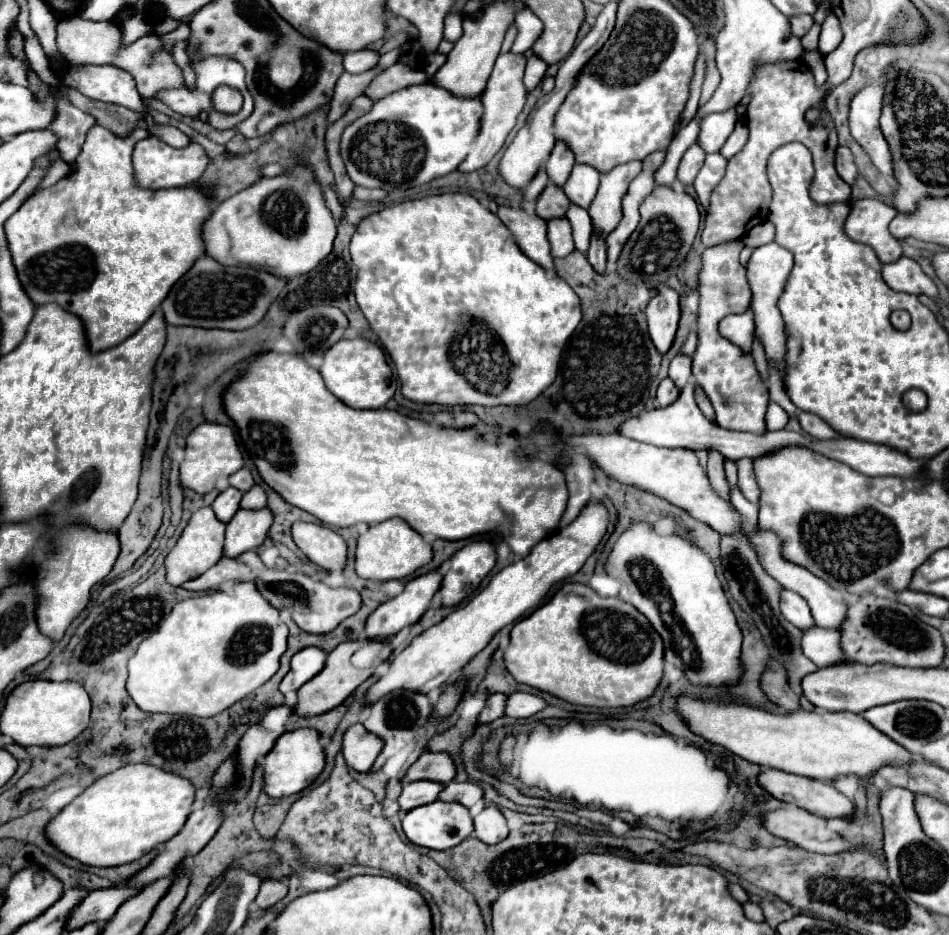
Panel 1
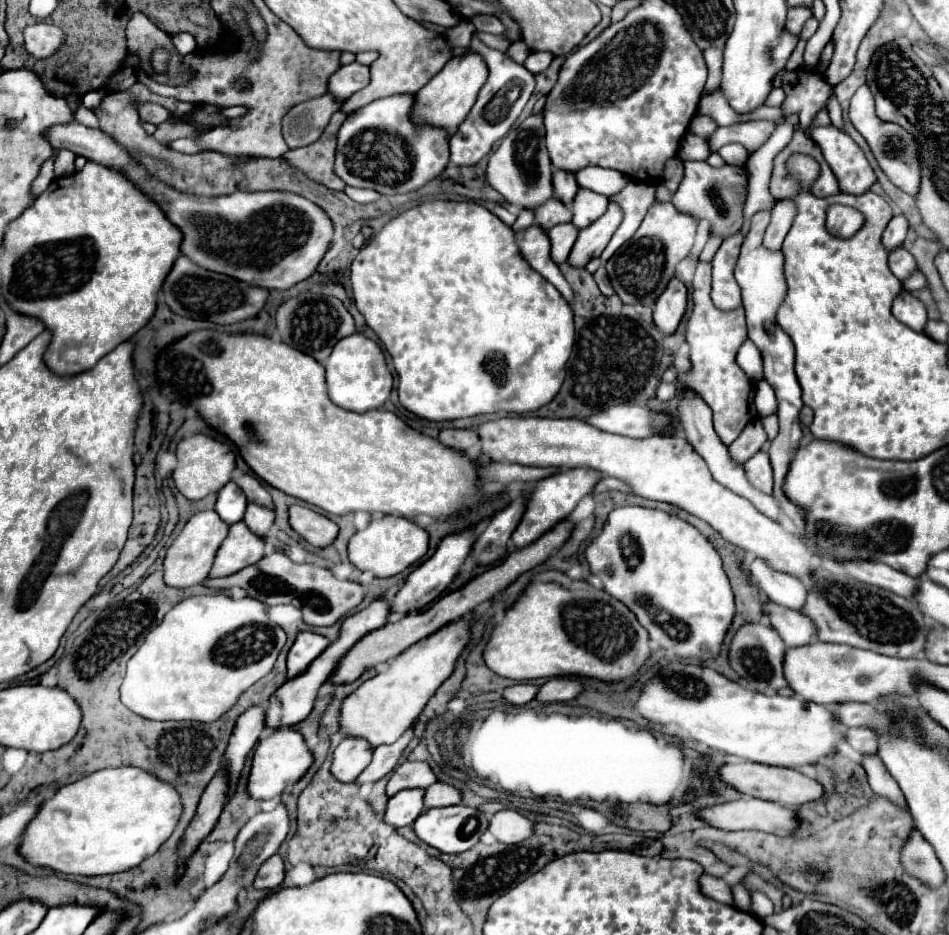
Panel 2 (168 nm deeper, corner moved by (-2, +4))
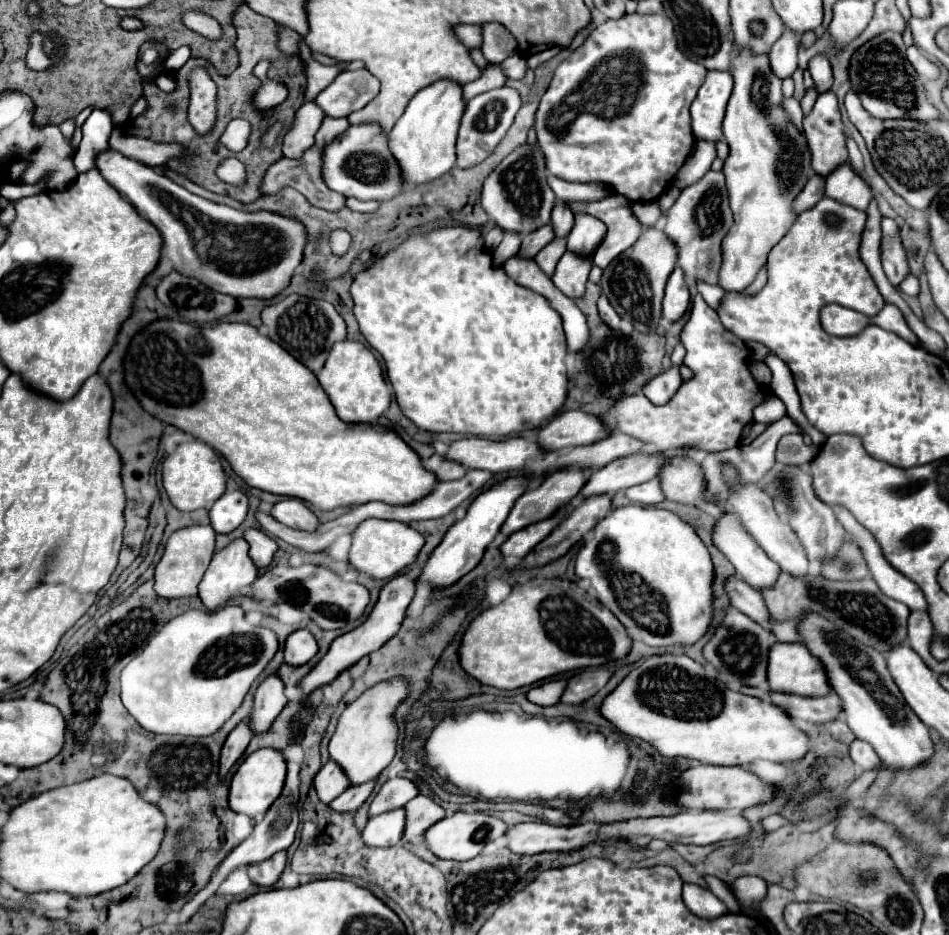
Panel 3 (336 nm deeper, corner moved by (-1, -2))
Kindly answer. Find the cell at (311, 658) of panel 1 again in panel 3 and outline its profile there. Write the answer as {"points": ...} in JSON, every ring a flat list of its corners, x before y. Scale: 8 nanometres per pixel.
{"points":[[297,630,287,638,285,644,285,662,291,666,303,666,311,658,315,658,319,646,309,630]]}

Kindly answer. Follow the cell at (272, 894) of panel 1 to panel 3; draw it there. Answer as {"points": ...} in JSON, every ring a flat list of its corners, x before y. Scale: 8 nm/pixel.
{"points":[[277,852,277,854,273,854,273,858,249,866,247,872,249,872,249,878,251,878,253,884,271,888,271,886,279,880,279,876,281,876,285,864,287,864,285,852]]}

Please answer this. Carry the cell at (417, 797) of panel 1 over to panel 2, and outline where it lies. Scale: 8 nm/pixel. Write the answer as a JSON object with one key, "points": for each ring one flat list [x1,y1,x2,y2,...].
{"points":[[418,788,398,792,388,800,386,810,382,814,382,822,386,822,392,828,414,824,414,820,422,814,422,796,424,796,424,790,418,790]]}

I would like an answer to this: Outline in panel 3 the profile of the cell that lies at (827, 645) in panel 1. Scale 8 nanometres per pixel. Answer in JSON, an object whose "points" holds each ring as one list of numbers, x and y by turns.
{"points":[[729,578,727,582,727,592,731,598,731,606,761,624,763,628,769,628,769,610,763,602,763,596,759,590,753,590,747,582,741,578]]}

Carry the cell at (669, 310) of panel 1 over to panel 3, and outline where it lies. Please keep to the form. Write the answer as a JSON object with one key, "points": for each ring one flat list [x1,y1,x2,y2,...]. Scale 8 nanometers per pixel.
{"points":[[677,266,673,274,669,276,667,288,665,288,665,298,663,298,663,318,667,322,677,322,689,308,689,288,683,280,683,270]]}

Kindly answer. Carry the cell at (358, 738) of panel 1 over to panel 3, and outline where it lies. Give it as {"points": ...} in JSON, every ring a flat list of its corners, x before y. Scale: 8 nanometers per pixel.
{"points":[[329,760,315,776,315,790,321,802,325,804,335,800,347,788,349,788,349,778,345,778,345,772,333,760]]}

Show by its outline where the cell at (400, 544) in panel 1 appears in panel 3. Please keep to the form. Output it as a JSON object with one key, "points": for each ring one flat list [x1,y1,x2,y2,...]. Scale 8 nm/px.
{"points":[[369,518,361,522,359,528,353,532,353,546,349,550,349,562,359,572,365,572,375,580,389,580,417,560,417,554,421,552,423,544,425,540,421,538,421,534,417,534,417,530,413,530,409,524]]}

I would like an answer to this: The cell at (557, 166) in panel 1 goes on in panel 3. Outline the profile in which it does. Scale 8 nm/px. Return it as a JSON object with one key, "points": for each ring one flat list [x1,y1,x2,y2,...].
{"points":[[559,202,555,208,553,208,553,214,551,214,551,224,555,228,555,236,567,236,573,228,573,212,567,204]]}

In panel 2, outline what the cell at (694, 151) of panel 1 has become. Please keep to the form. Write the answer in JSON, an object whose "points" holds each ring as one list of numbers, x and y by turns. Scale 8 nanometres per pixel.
{"points":[[684,162,684,178,674,192,672,204,678,212,692,218,706,220,710,234,726,240,742,228,742,208,746,200,746,170,740,166,726,166,726,172,712,168,708,162]]}

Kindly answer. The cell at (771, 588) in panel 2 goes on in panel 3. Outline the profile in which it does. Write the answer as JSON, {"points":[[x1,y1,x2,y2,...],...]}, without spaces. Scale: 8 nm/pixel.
{"points":[[723,514,721,518,717,518,715,530,713,530,713,544,729,558,729,562,735,566,737,574,755,590,773,588,773,584,781,576,781,568,765,554,765,550,761,550,761,546,757,546,757,542,743,530,743,526,737,522,737,518,733,514]]}

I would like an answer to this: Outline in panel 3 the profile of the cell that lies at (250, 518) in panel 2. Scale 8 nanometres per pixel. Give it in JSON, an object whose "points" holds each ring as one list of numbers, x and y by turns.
{"points":[[249,528,245,530,245,536,243,536,249,544,249,556,253,558,253,562,259,566,259,568,265,568,271,564,273,560,273,554,277,552,277,544,273,542,273,538,269,534,265,534,261,528]]}

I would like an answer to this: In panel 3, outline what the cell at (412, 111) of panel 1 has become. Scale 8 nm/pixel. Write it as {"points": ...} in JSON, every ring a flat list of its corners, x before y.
{"points":[[361,122,361,126,349,126,345,134,337,136,323,152,323,178,325,184,357,200,389,200,405,190,401,168,391,156,387,146,387,134,381,134,381,126,375,122]]}

